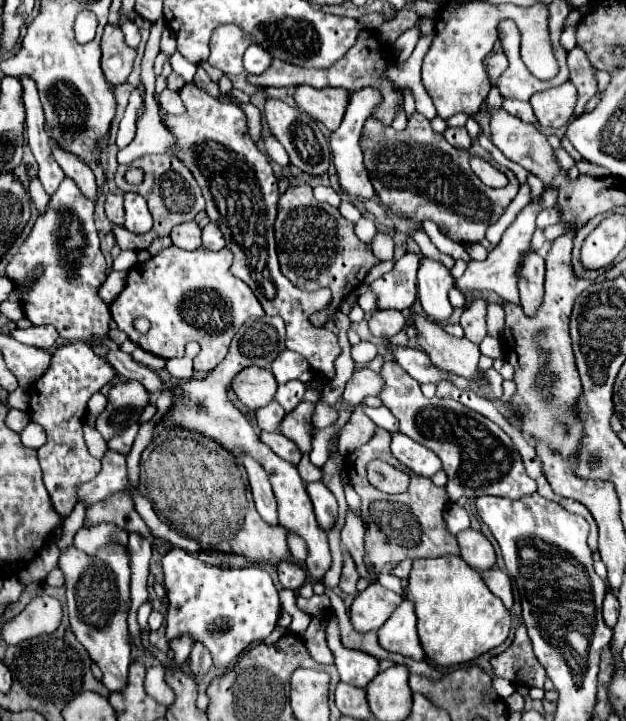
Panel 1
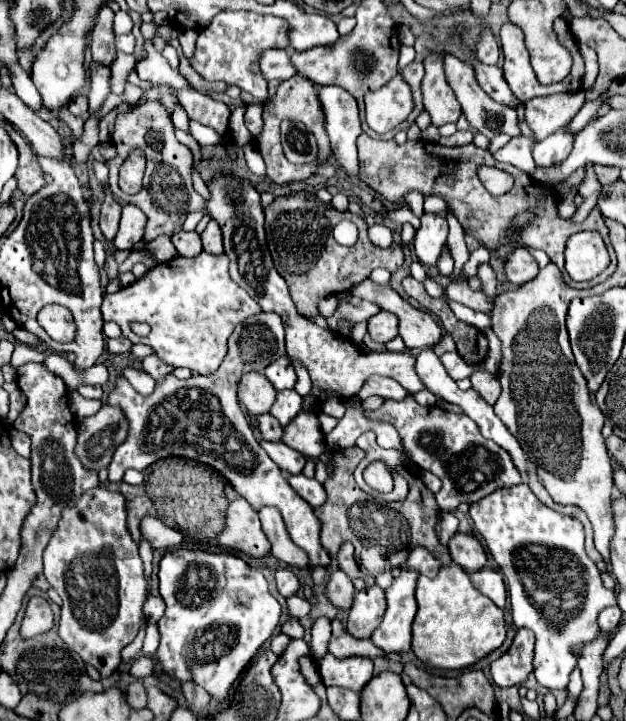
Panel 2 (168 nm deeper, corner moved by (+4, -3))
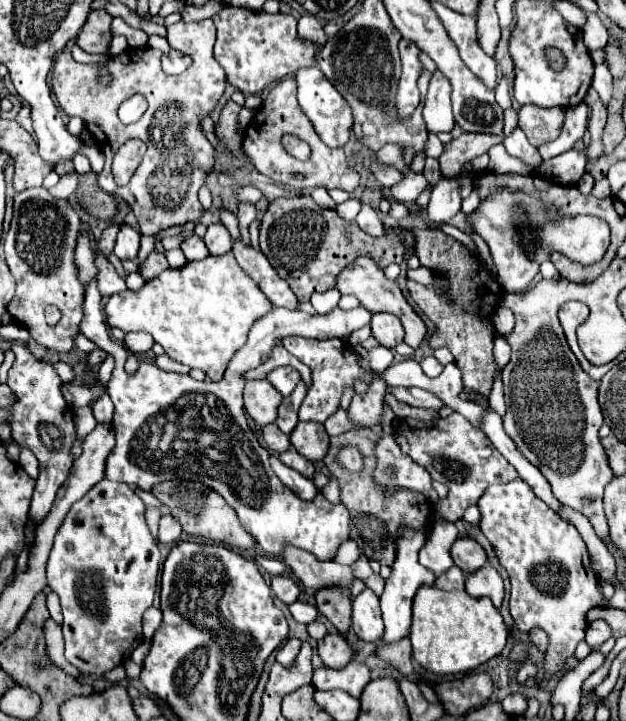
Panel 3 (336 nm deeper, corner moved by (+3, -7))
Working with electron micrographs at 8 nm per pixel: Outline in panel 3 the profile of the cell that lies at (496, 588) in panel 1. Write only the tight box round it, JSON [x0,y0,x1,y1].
[465,563,503,607]

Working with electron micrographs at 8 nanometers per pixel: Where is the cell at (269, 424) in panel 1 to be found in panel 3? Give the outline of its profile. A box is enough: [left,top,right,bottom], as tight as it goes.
[263,423,291,453]

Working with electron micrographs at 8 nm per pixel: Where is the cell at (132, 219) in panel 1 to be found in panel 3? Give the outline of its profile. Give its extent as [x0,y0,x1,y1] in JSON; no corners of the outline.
[115,225,141,261]

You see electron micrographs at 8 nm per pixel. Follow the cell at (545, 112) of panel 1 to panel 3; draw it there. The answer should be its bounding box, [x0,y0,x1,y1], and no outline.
[519,105,563,147]

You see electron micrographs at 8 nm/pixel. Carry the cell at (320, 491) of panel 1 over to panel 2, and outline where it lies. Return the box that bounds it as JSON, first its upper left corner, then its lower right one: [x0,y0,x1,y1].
[288,473,326,507]

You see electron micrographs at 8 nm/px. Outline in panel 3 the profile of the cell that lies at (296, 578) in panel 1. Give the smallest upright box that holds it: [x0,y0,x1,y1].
[271,577,299,603]

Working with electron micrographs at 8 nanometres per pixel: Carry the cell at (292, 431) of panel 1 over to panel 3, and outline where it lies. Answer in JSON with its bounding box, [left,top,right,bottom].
[291,423,329,461]

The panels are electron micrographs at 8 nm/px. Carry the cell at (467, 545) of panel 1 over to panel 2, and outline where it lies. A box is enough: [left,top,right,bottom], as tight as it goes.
[448,533,488,575]

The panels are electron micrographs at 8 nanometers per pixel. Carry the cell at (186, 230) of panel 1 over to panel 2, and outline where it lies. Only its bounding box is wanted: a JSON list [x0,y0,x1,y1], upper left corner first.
[172,231,202,257]

